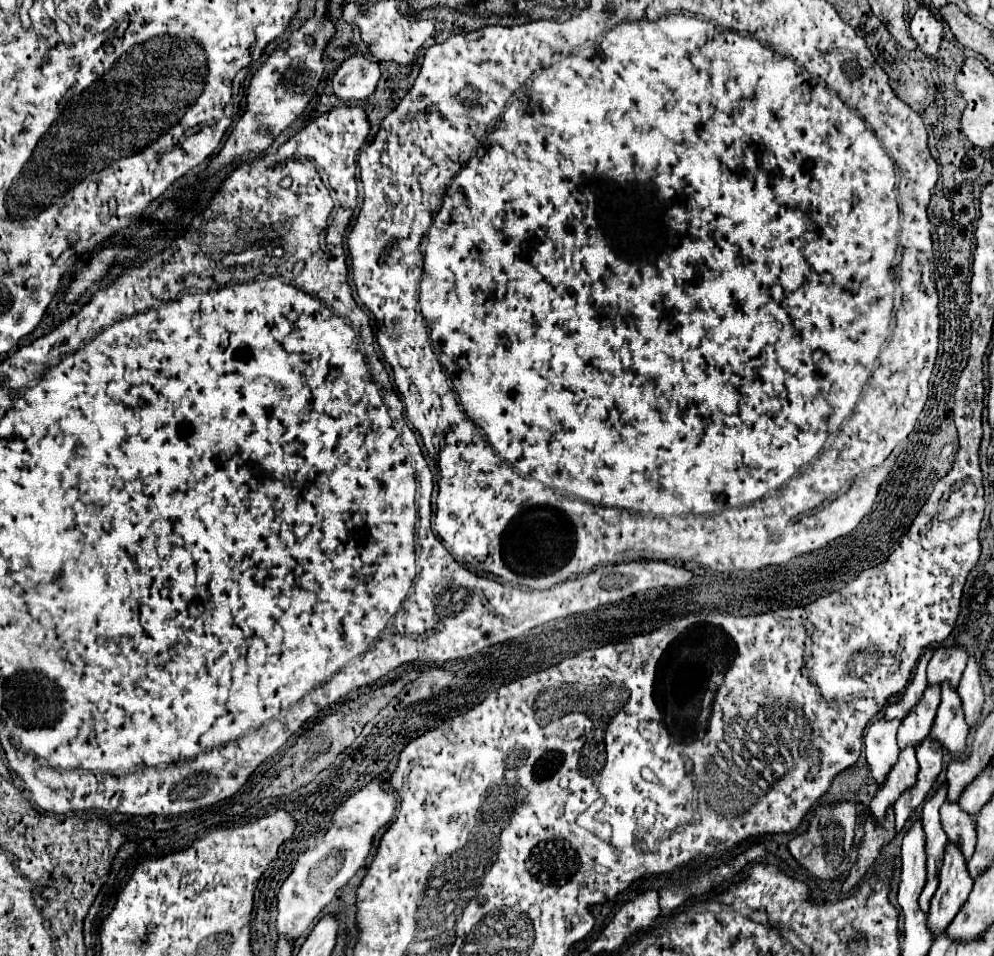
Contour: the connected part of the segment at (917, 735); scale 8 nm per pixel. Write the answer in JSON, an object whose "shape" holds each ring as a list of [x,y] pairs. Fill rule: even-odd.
{"shape":[[[927,687],[921,703],[901,721],[897,735],[899,749],[901,747],[917,749],[917,743],[921,743],[921,739],[925,739],[931,731],[933,719],[937,715],[937,707],[939,707],[939,687]]]}

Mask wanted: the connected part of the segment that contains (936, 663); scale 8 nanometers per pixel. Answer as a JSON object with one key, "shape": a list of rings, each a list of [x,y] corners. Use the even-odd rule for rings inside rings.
{"shape":[[[939,647],[935,655],[929,661],[927,667],[927,683],[943,685],[945,681],[957,689],[957,683],[965,671],[967,665],[967,653],[961,647]]]}

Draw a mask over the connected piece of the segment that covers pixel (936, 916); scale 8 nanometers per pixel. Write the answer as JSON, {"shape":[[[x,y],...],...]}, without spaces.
{"shape":[[[955,845],[945,847],[945,859],[939,871],[939,887],[931,899],[931,907],[927,913],[927,929],[933,937],[943,935],[957,915],[957,911],[965,905],[969,891],[973,889],[973,881],[967,873],[967,863]]]}

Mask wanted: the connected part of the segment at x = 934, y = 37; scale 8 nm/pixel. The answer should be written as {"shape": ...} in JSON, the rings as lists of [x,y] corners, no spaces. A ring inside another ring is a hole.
{"shape":[[[921,3],[917,13],[913,15],[913,19],[909,23],[909,33],[917,41],[919,49],[925,55],[929,55],[929,57],[937,55],[939,41],[941,41],[941,31],[943,31],[941,19],[935,19],[931,7]]]}

